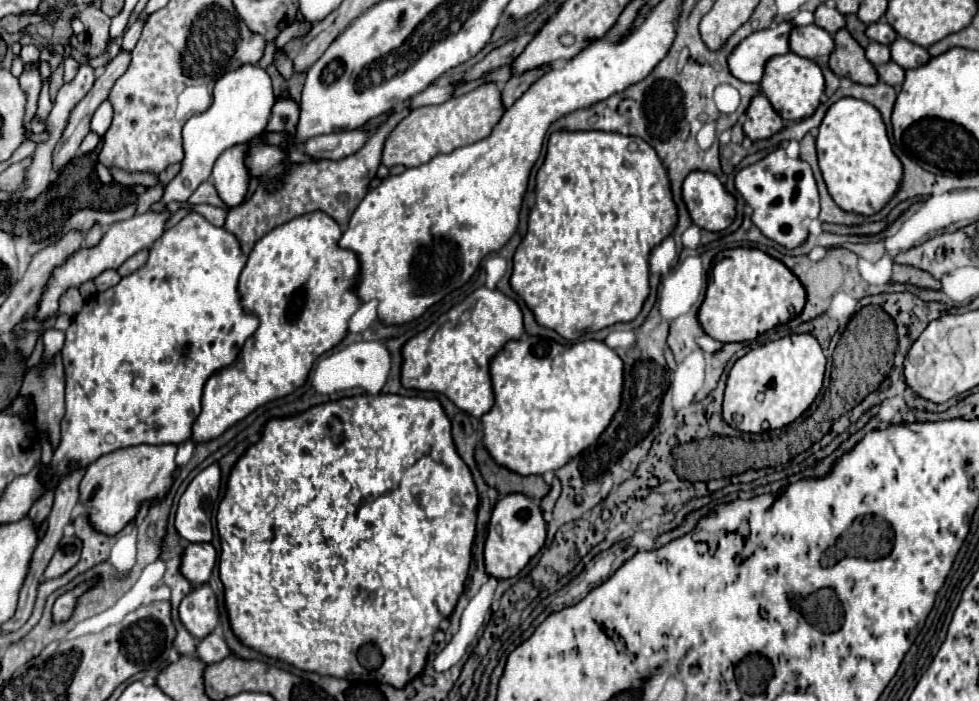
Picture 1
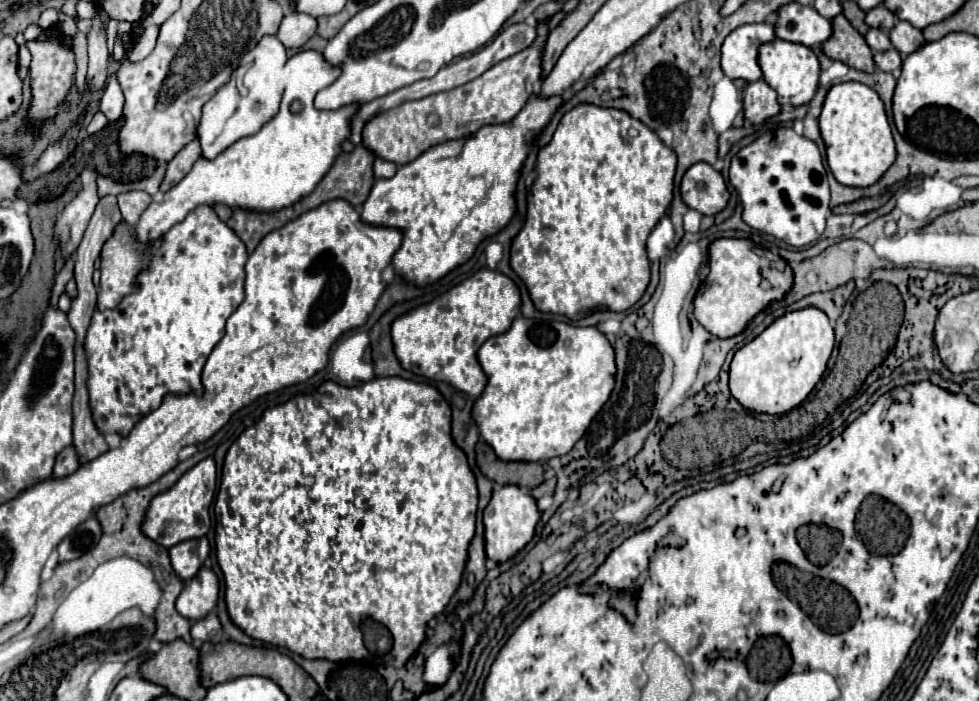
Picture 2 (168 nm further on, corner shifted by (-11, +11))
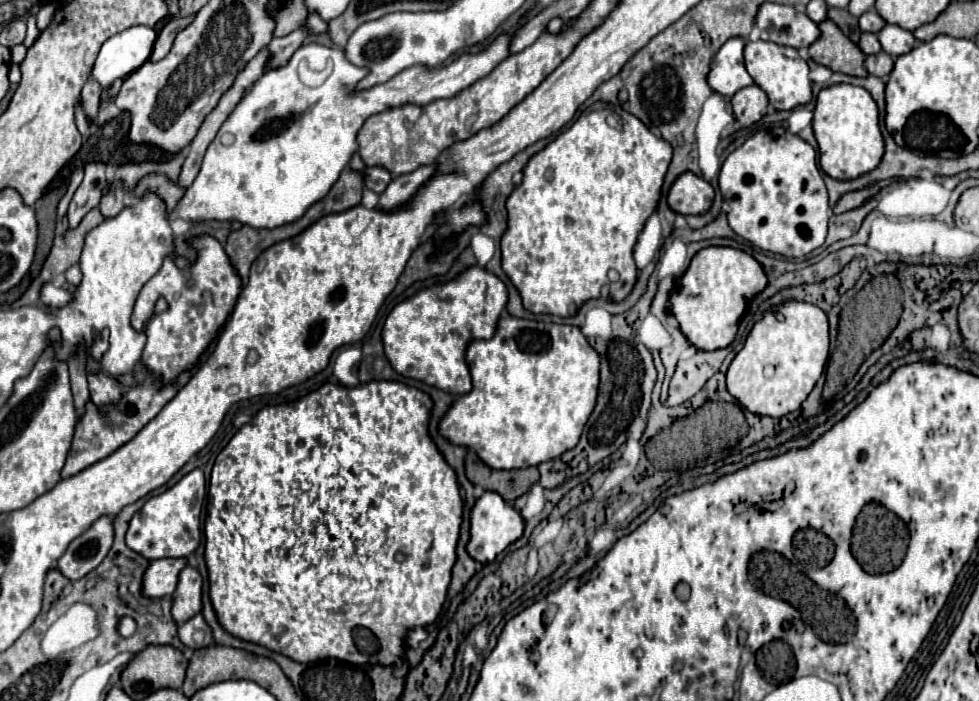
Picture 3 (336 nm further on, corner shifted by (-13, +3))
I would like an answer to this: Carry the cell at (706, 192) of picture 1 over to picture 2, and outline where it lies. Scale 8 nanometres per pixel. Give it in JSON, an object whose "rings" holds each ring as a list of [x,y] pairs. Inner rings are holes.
{"rings":[[[695,163],[681,179],[681,199],[701,215],[715,215],[729,203],[729,191],[719,171],[709,163]]]}

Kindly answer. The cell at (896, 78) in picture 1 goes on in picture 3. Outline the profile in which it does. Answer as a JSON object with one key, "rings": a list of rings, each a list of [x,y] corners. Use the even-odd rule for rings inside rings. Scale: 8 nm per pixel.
{"rings":[[[881,51],[881,53],[877,53],[877,55],[871,55],[871,57],[865,59],[867,71],[869,71],[871,75],[875,75],[875,77],[887,77],[887,75],[891,73],[893,65],[895,65],[893,57],[887,55],[885,51]]]}

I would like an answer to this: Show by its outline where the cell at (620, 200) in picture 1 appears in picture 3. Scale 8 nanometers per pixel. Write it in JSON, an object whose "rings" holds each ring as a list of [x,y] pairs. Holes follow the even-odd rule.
{"rings":[[[601,101],[585,109],[569,129],[561,131],[555,141],[531,157],[521,185],[507,199],[509,229],[501,237],[503,271],[519,289],[527,311],[569,317],[583,303],[599,299],[605,283],[609,283],[609,301],[615,303],[633,291],[639,275],[633,249],[647,219],[657,211],[671,157],[671,145],[655,137],[635,115]],[[609,269],[619,273],[621,279],[617,283],[609,281]]]}

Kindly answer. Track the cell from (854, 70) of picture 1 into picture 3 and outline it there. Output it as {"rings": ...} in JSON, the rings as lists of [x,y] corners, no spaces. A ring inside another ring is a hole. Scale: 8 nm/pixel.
{"rings":[[[825,19],[819,23],[821,37],[809,47],[809,55],[819,65],[829,67],[831,71],[841,71],[845,75],[867,77],[865,69],[865,55],[843,31],[831,21]]]}

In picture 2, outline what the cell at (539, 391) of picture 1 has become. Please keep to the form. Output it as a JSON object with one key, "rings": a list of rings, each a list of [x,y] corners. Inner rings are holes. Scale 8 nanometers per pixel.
{"rings":[[[523,315],[515,317],[505,333],[489,337],[479,347],[477,359],[487,375],[487,385],[473,403],[471,415],[479,427],[479,435],[493,447],[501,461],[547,461],[569,453],[609,399],[617,371],[613,347],[595,327],[577,327],[563,321],[537,321]]]}

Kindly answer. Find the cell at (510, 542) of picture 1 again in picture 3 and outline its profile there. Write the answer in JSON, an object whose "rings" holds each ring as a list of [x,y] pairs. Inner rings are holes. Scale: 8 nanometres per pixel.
{"rings":[[[485,493],[477,499],[471,511],[471,541],[467,543],[467,551],[479,563],[493,563],[501,551],[523,535],[523,529],[525,521],[513,505],[509,505],[499,493]]]}

